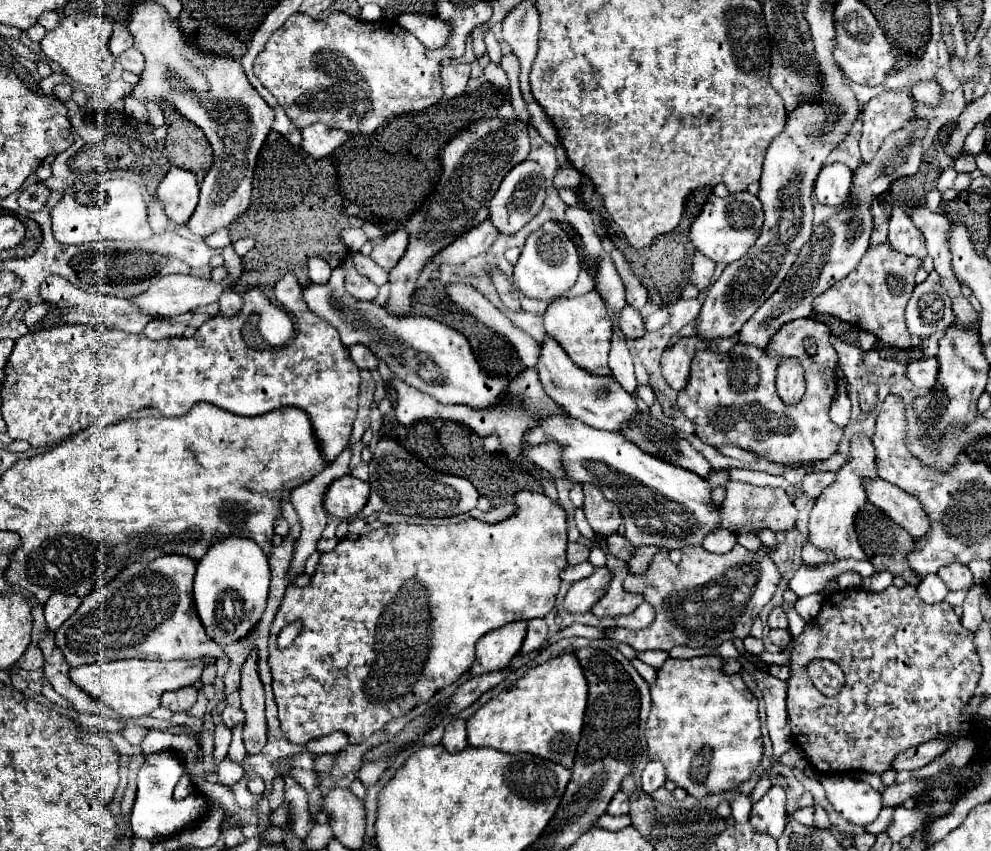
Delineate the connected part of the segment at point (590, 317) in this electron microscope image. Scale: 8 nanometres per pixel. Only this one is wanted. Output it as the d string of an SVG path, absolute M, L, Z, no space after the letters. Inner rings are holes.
M596 290L576 298L558 298L548 306L544 314L546 334L550 334L556 342L560 342L560 346L570 356L570 360L580 368L602 376L610 374L608 370L608 352L610 352L610 340L612 340L610 326L612 324L610 324L606 306Z

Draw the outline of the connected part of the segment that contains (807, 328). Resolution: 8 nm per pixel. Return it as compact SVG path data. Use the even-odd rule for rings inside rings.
M812 318L792 320L776 332L776 336L770 342L770 348L764 352L754 346L746 346L746 344L736 344L728 354L698 352L692 360L688 384L684 390L678 392L676 406L692 420L692 424L696 428L696 436L704 444L720 446L720 444L732 442L742 450L758 454L760 458L766 458L766 460L782 464L782 466L792 466L792 468L812 464L812 462L830 458L838 450L838 442L844 432L828 416L830 402L836 394L836 364L838 364L838 354L830 344L828 326L824 326L822 322L816 322ZM788 356L796 356L802 362L802 366L806 370L806 380L808 380L804 398L792 406L786 406L776 392L776 368L778 368L780 360L784 360Z

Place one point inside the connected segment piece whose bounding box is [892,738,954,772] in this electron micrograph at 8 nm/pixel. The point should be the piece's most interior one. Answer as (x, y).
(913, 758)

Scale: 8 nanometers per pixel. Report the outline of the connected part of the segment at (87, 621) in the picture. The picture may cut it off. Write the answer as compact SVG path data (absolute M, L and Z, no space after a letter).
M168 554L152 562L134 562L104 586L84 598L80 610L54 632L54 642L66 662L74 666L110 662L122 658L142 660L196 660L202 656L222 658L224 650L204 632L194 608L192 580L196 562Z

